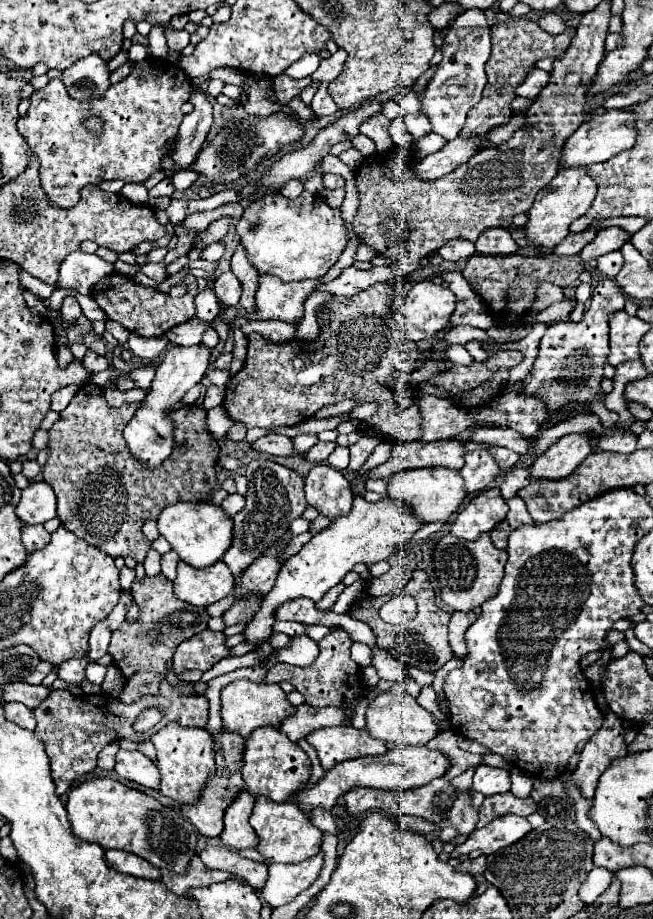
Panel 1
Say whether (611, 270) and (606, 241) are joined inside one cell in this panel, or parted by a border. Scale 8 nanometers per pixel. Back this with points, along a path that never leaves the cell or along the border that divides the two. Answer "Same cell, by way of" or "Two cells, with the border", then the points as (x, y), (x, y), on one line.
Two cells, with the border (597, 259), (600, 256), (606, 255), (608, 252), (621, 250)

